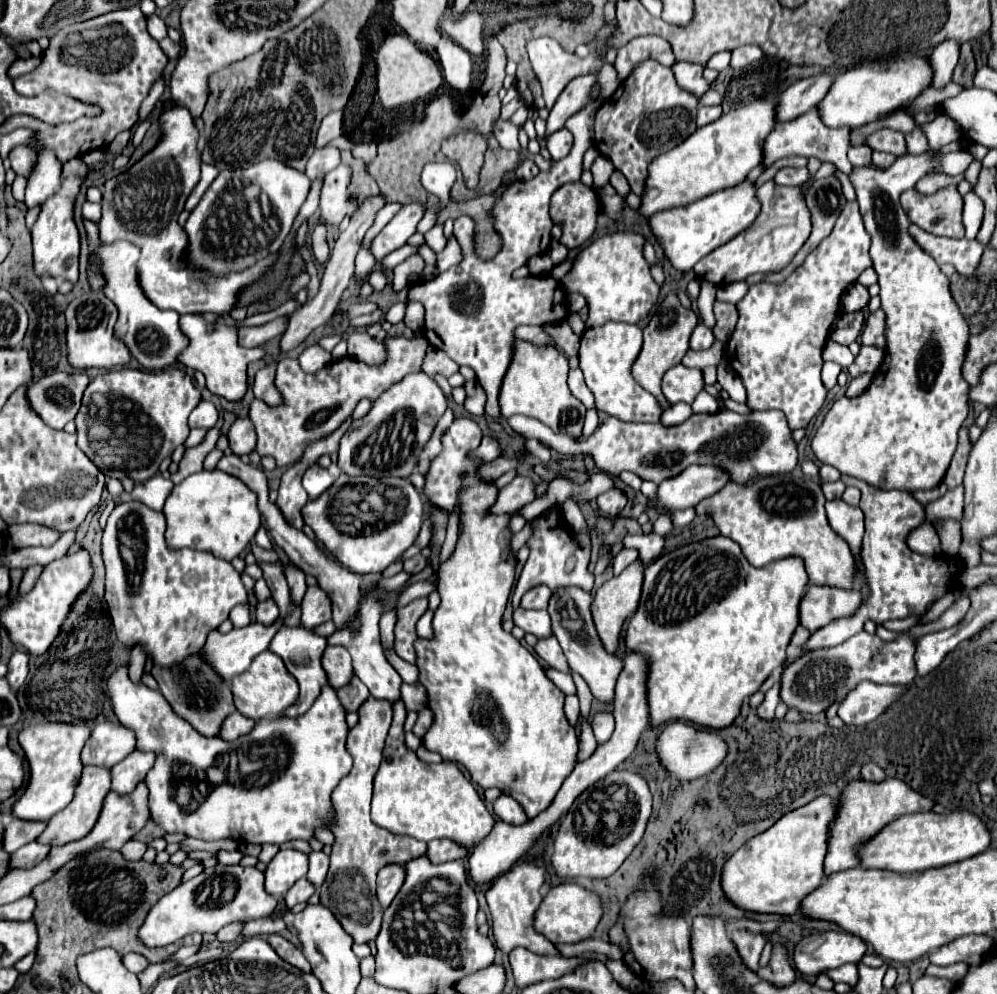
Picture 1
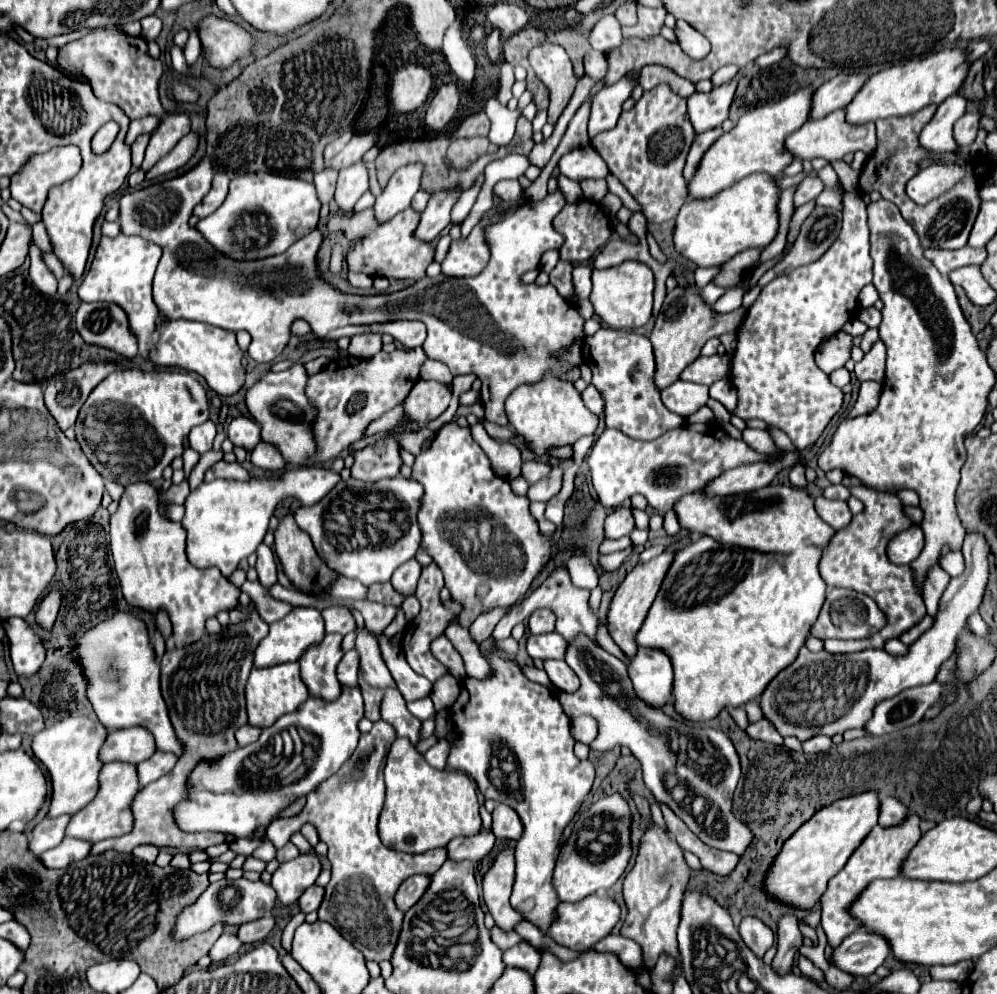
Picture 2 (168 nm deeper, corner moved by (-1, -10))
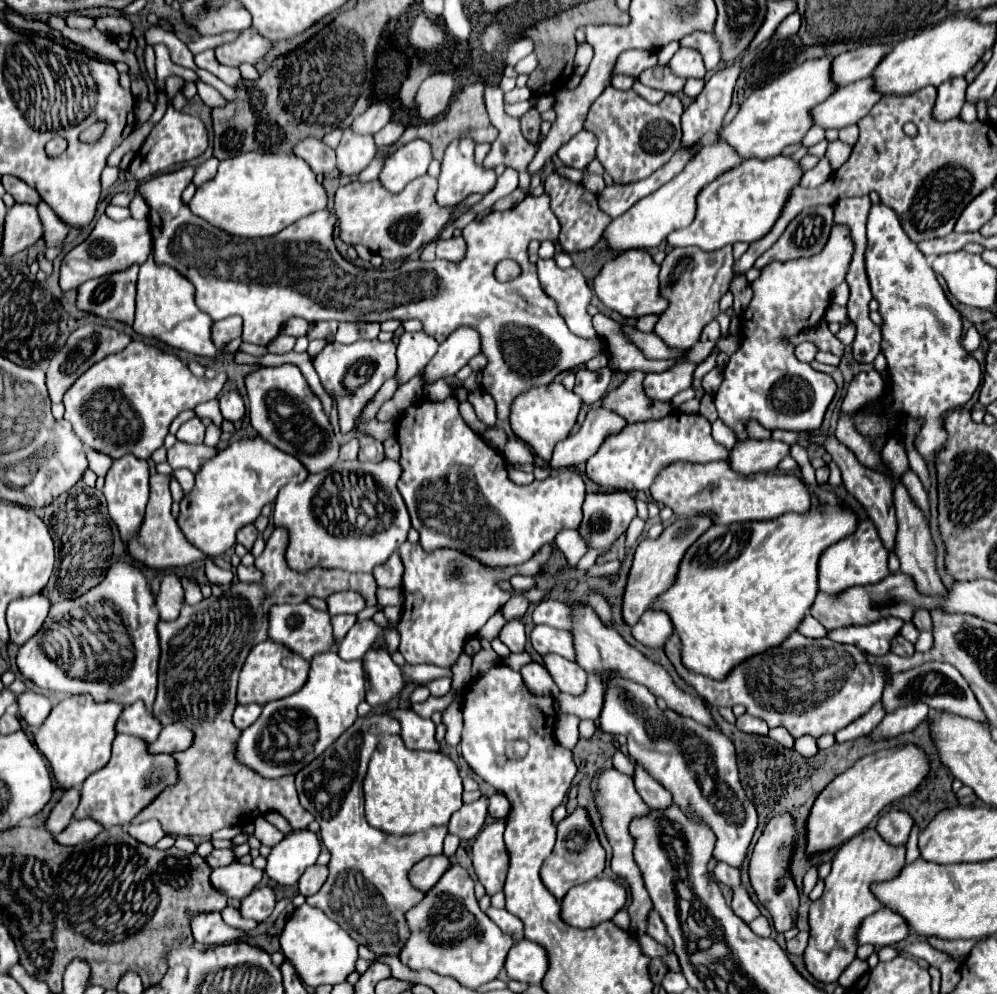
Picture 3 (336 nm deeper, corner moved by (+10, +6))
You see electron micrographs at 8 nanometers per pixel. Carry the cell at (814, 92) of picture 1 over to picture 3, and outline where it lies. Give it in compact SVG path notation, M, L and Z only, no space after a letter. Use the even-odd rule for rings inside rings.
M866 44L852 52L844 52L834 58L832 80L838 86L846 86L856 80L868 78L872 76L876 64L880 64L882 56L886 56L884 44Z

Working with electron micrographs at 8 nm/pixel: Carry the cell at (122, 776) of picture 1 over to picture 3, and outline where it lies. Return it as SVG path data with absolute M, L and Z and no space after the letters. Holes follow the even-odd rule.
M176 722L170 726L164 726L164 730L160 732L158 740L150 744L150 752L164 752L164 754L174 754L174 752L182 752L184 748L192 746L192 730L184 728L184 724Z

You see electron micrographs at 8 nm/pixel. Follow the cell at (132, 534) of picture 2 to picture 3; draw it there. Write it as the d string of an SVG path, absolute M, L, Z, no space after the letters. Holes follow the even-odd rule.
M132 454L114 460L112 468L106 474L106 484L104 484L104 496L108 502L108 512L114 524L120 530L122 540L128 544L128 540L138 532L142 520L144 520L144 508L148 502L148 462L140 460Z

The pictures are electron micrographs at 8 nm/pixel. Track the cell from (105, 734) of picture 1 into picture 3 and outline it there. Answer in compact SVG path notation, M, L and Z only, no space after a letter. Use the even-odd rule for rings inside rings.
M134 702L132 706L124 708L124 712L116 724L116 730L120 734L132 734L146 742L154 742L162 730L162 724L160 724L160 720L154 718L152 712L148 712L144 708L144 702Z

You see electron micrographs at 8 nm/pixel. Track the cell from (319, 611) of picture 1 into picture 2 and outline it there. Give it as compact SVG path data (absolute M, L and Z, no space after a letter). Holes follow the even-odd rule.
M329 606L321 610L321 616L325 620L325 634L349 634L355 630L355 620L351 612L343 606Z

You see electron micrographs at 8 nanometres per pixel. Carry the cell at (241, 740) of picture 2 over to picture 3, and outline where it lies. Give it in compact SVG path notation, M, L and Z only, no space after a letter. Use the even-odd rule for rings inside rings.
M258 704L236 706L236 712L234 712L234 724L236 724L236 728L240 728L240 730L248 728L250 724L254 724L258 720L260 712L262 712L262 706L258 706Z

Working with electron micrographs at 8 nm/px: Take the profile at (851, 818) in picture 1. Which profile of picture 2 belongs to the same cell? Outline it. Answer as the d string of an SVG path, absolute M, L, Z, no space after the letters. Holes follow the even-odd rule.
M909 812L905 816L905 820L901 824L897 824L897 826L883 828L883 826L877 824L875 830L871 830L867 834L867 840L863 840L863 844L859 844L859 848L851 854L851 858L847 860L843 870L829 880L827 890L821 896L821 926L823 926L825 934L827 934L829 946L837 946L847 934L861 928L859 922L853 920L847 914L847 906L859 896L859 892L875 878L895 878L895 876L899 876L901 862L905 860L907 852L915 846L915 842L921 836L919 822L921 822L921 816L917 816L915 812Z

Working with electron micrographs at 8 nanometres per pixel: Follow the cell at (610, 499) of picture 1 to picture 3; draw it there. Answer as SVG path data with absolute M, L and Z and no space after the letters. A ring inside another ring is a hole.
M592 492L586 494L582 512L584 518L580 522L578 532L588 544L588 548L608 548L618 540L620 534L628 530L628 524L636 516L636 502L628 492Z

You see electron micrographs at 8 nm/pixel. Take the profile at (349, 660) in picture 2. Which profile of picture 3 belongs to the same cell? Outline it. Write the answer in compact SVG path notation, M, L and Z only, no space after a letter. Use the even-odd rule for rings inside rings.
M362 620L356 622L350 632L344 636L344 640L338 646L338 656L344 660L358 660L362 658L376 638L382 634L382 628L374 620Z

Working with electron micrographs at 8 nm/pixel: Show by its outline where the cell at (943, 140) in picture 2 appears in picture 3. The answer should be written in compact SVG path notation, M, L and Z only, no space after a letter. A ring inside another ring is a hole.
M954 78L938 86L938 100L934 106L936 120L950 120L956 118L964 106L964 92L968 88L966 78Z

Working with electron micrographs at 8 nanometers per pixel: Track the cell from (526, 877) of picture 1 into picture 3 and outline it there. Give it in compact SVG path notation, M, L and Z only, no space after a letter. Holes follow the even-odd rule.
M490 822L480 830L472 846L472 864L478 880L492 896L502 890L508 872L508 852L502 840L506 822Z

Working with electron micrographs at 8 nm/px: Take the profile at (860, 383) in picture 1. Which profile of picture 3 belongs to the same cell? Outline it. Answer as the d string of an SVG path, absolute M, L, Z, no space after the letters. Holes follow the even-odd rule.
M876 370L860 372L854 376L854 380L848 386L848 394L842 402L842 410L850 412L852 408L860 408L872 398L878 398L884 394L884 382Z

